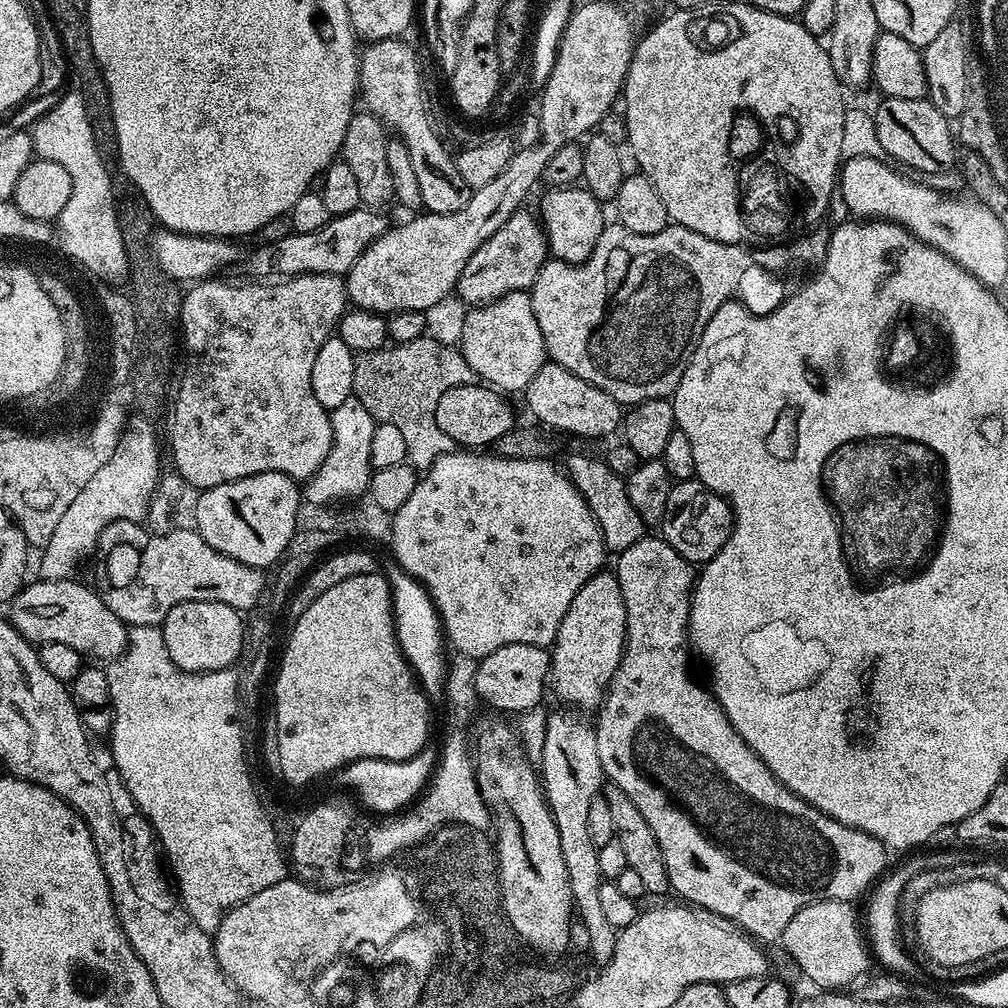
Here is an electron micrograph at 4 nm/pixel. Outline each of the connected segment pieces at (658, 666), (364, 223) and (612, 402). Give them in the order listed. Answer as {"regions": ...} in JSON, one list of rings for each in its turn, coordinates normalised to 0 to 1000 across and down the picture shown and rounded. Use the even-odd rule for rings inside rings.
{"regions":[[[[647,530],[640,531],[638,536],[629,538],[629,542],[617,546],[610,556],[609,566],[613,573],[613,581],[617,581],[617,597],[621,597],[623,630],[613,665],[603,681],[599,697],[593,703],[595,711],[589,714],[593,752],[599,761],[600,771],[623,789],[625,796],[633,800],[637,812],[641,812],[645,823],[649,823],[649,831],[659,852],[659,863],[663,867],[666,884],[671,884],[679,892],[676,894],[684,898],[725,913],[727,917],[732,918],[743,929],[754,935],[773,934],[777,930],[780,919],[784,919],[784,911],[788,911],[792,903],[796,903],[801,897],[807,897],[810,893],[849,895],[853,888],[856,890],[878,868],[882,860],[880,859],[882,842],[878,841],[877,836],[871,831],[823,812],[804,796],[792,792],[792,788],[788,788],[776,776],[772,776],[772,772],[768,772],[768,768],[759,760],[756,752],[752,752],[752,748],[748,748],[748,744],[744,744],[744,740],[728,724],[728,720],[722,715],[722,709],[710,695],[709,689],[699,680],[698,684],[683,668],[683,647],[685,648],[683,610],[687,604],[688,561],[681,554],[677,554],[677,550],[673,550],[673,546],[666,544],[654,531],[647,532]]],[[[364,204],[352,206],[347,212],[330,214],[325,219],[325,223],[319,228],[312,228],[312,232],[300,232],[299,230],[290,230],[282,234],[279,238],[271,240],[267,246],[258,246],[254,250],[254,262],[258,266],[271,266],[278,276],[287,274],[299,274],[300,272],[327,272],[329,274],[341,274],[355,260],[355,256],[361,251],[362,246],[366,246],[371,239],[384,230],[387,225],[387,219],[381,215],[382,211],[377,208],[370,208]]],[[[542,359],[530,371],[524,384],[518,390],[518,396],[533,413],[537,422],[556,429],[568,429],[571,433],[603,433],[617,421],[617,403],[605,391],[593,387],[585,379],[573,375],[556,361]],[[545,421],[545,422],[544,422]],[[553,425],[553,426],[552,426]],[[556,428],[556,429],[555,429]]]]}

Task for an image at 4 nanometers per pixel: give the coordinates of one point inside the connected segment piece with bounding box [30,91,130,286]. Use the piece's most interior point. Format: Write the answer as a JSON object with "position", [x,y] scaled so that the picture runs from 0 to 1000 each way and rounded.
{"position":[88,222]}

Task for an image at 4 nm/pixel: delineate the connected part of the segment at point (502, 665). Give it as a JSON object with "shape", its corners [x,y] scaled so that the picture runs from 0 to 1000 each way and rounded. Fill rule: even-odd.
{"shape":[[[507,639],[490,645],[490,649],[482,649],[474,656],[470,668],[470,687],[473,691],[476,689],[486,701],[493,702],[496,708],[502,708],[498,706],[519,708],[537,697],[536,693],[540,690],[540,683],[542,687],[545,675],[546,647],[544,643],[535,643],[529,639]]]}

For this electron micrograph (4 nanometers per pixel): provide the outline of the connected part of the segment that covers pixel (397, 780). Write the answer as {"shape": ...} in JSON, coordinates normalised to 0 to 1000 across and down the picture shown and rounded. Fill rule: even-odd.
{"shape":[[[423,740],[413,750],[403,754],[357,753],[334,763],[331,773],[335,779],[354,786],[360,798],[377,810],[396,807],[408,799],[425,780],[435,758],[435,746]]]}

